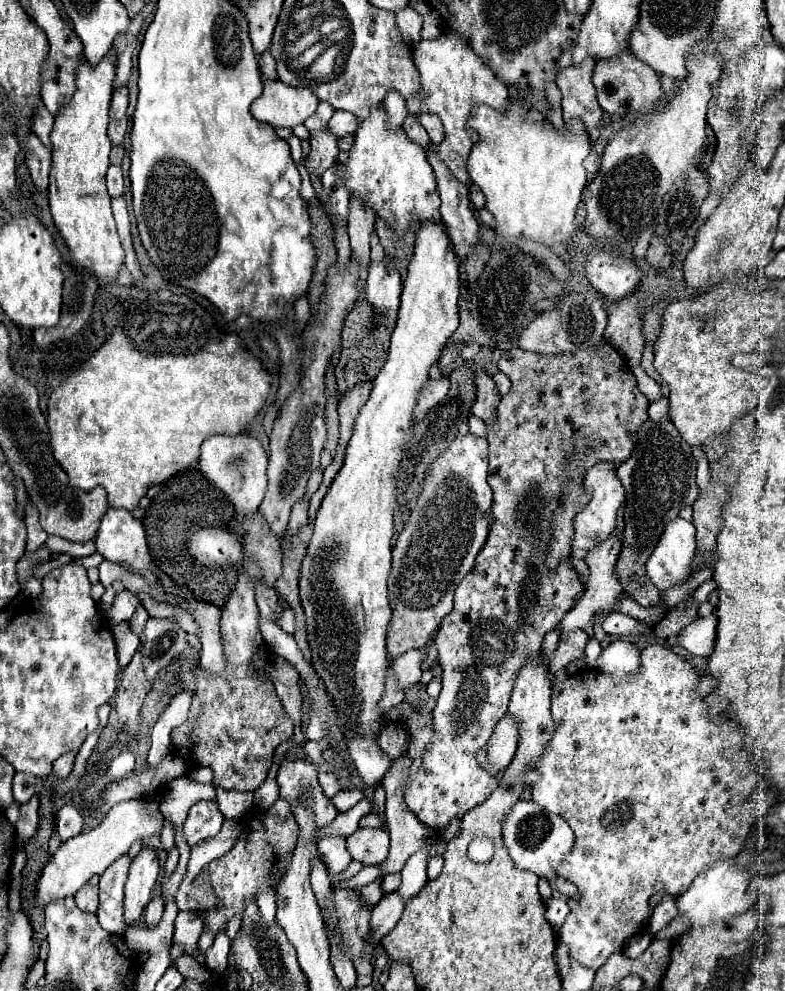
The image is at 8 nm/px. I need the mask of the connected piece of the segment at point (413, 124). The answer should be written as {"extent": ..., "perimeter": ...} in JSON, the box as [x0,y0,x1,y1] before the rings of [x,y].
{"extent":[403,115,431,147],"perimeter":[[[407,115],[407,119],[403,121],[403,129],[405,129],[407,137],[409,137],[411,141],[415,141],[417,145],[427,147],[427,145],[431,143],[431,141],[429,141],[429,135],[427,135],[427,131],[425,131],[425,127],[417,121],[417,115]]]}

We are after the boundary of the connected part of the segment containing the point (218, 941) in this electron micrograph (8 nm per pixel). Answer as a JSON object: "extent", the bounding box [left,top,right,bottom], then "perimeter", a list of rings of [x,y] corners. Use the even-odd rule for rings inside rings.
{"extent":[205,931,231,973],"perimeter":[[[220,931],[215,935],[213,945],[205,953],[205,963],[211,971],[225,973],[225,969],[229,965],[227,963],[229,943],[231,943],[231,939],[227,937],[225,931]]]}

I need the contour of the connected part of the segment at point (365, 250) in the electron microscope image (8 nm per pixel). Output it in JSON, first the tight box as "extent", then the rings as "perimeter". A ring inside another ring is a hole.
{"extent":[347,197,375,285],"perimeter":[[[353,197],[349,203],[347,227],[353,249],[351,259],[361,263],[361,281],[359,281],[361,285],[367,279],[367,265],[370,264],[370,241],[371,231],[375,227],[375,213],[365,209],[365,205],[357,201],[357,197]]]}

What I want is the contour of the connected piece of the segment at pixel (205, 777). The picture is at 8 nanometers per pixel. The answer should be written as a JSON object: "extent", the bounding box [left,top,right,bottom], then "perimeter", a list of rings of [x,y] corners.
{"extent":[189,767,213,783],"perimeter":[[[198,767],[189,774],[189,777],[200,783],[211,783],[213,772],[209,767]]]}

